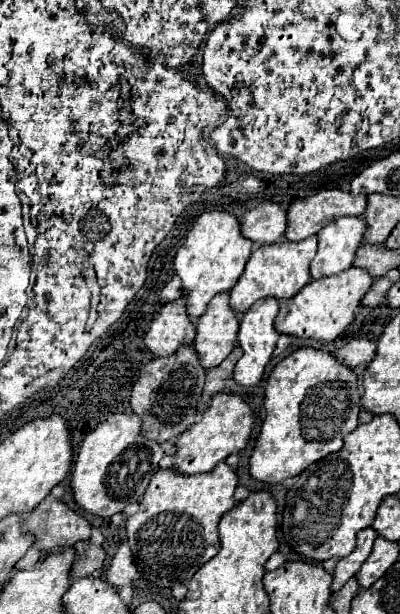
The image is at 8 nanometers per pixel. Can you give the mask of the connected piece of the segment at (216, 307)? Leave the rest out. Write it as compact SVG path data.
M220 293L208 303L206 313L196 323L194 347L206 371L218 367L230 355L236 335L238 317L228 307L228 293Z

